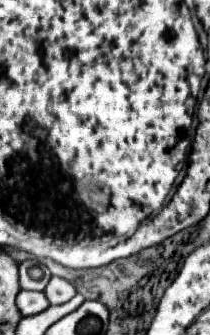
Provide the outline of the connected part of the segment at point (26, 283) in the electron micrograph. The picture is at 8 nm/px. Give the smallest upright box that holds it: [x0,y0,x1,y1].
[19,259,51,291]

